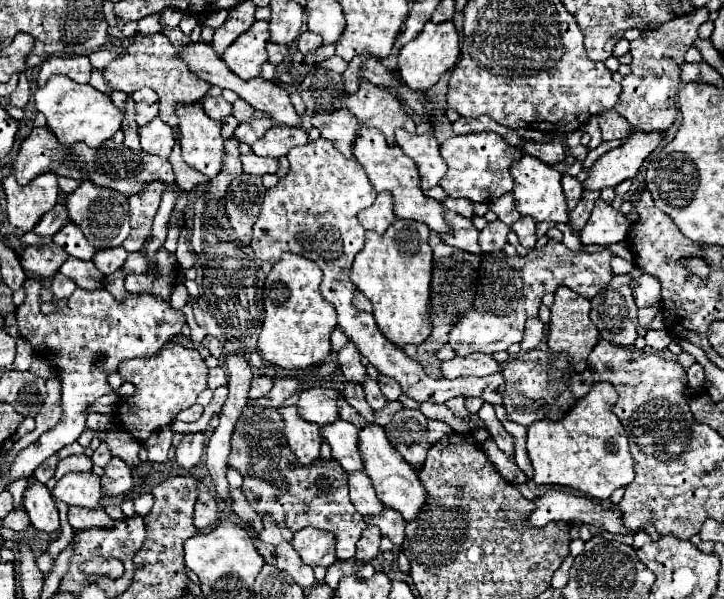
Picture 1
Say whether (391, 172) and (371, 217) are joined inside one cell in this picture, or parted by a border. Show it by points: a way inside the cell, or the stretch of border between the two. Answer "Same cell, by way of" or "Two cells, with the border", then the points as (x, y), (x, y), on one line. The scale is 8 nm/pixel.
Two cells, with the border (378, 192), (389, 192), (393, 196), (393, 209), (396, 218)

